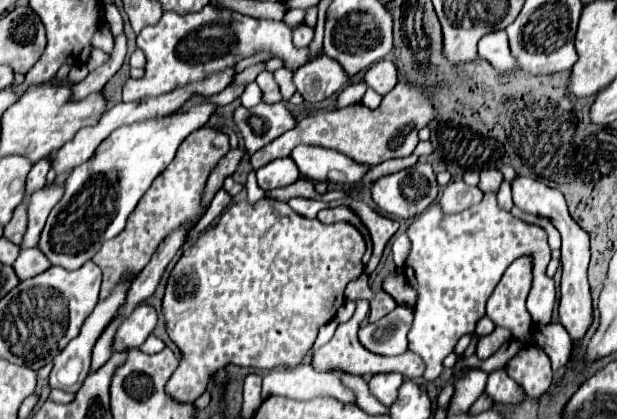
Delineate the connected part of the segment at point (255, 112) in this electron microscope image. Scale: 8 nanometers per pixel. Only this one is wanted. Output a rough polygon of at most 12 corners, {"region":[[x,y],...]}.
{"region":[[283,103],[235,111],[249,157],[297,119]]}

